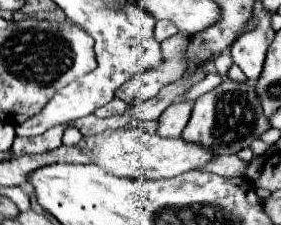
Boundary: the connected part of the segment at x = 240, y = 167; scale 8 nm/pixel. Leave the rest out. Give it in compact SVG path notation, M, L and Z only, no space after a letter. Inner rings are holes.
M219 156L213 162L209 162L203 170L205 172L213 172L213 174L221 174L221 176L245 176L249 162L239 160L237 156Z

